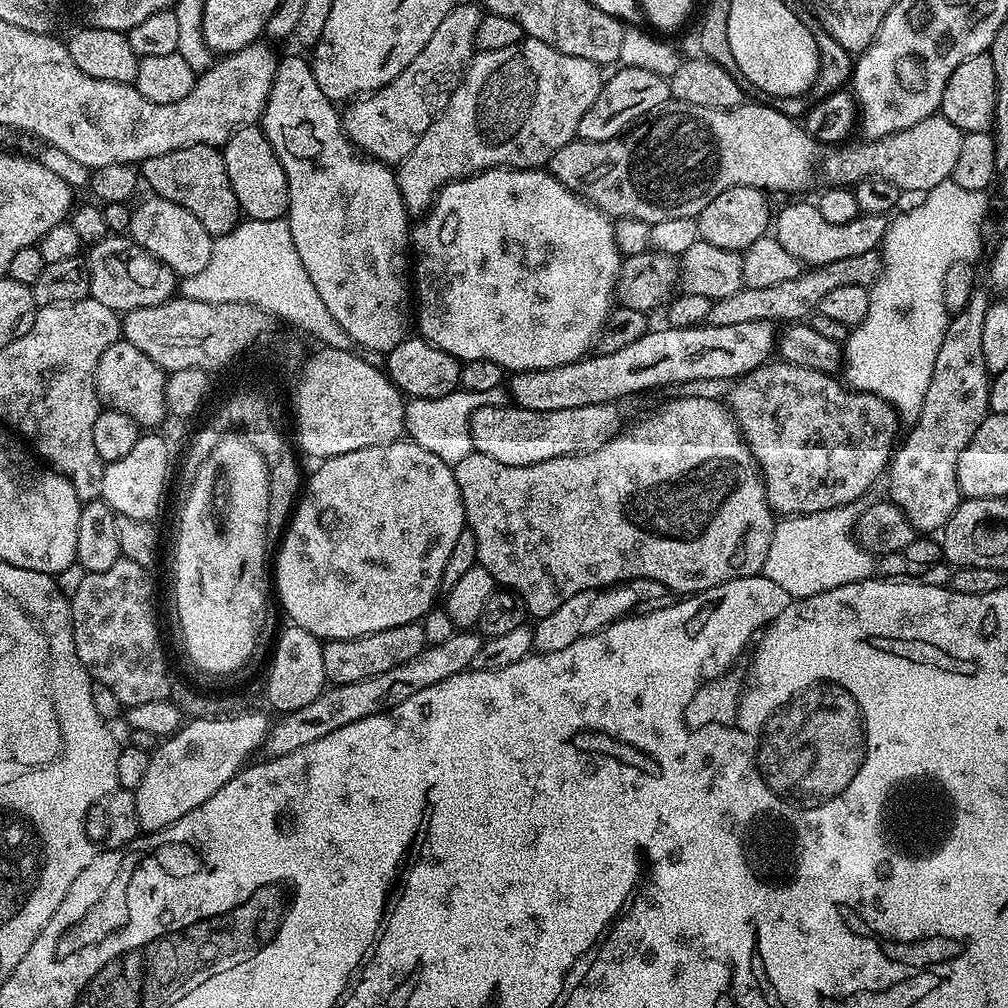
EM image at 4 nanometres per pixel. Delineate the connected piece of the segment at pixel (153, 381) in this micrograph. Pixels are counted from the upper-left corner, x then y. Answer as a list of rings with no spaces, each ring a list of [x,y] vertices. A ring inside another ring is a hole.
[[[118,339],[98,358],[96,367],[96,393],[104,408],[113,408],[122,414],[130,414],[141,426],[160,424],[169,415],[166,406],[166,373],[159,368],[138,346],[130,346],[126,339]]]

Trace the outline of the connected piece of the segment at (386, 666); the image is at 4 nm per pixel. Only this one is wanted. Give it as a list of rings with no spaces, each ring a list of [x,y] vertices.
[[[420,622],[394,626],[390,630],[380,630],[378,634],[353,640],[330,640],[324,644],[322,650],[324,679],[332,686],[362,682],[366,678],[386,674],[386,670],[394,670],[394,666],[402,666],[402,662],[410,662],[410,658],[417,656],[428,645],[426,630]]]

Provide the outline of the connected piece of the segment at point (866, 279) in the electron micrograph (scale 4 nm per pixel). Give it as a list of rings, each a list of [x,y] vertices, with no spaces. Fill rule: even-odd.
[[[879,251],[866,254],[854,254],[850,258],[838,258],[823,268],[809,267],[801,271],[798,278],[790,282],[778,282],[774,286],[752,288],[745,286],[740,291],[730,294],[730,298],[712,301],[712,308],[707,314],[707,323],[714,326],[734,326],[734,322],[752,322],[754,320],[771,320],[773,322],[800,322],[806,316],[819,309],[822,298],[838,286],[862,284],[871,286],[880,277],[882,261]]]

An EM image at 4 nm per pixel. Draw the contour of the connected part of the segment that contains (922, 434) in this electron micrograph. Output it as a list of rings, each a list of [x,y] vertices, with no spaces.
[[[974,298],[949,319],[934,374],[922,402],[920,416],[911,425],[908,437],[895,449],[886,470],[888,492],[892,503],[910,518],[921,533],[932,534],[943,529],[962,499],[956,478],[958,454],[990,414],[988,390],[990,374],[982,358],[982,322],[985,301]]]

